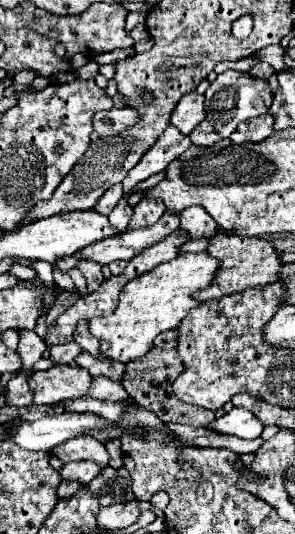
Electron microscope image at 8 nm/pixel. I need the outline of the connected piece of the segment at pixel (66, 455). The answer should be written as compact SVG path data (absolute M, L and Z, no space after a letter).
M82 436L82 438L72 438L70 442L62 442L62 446L54 446L48 454L60 458L64 464L72 460L94 460L100 466L108 464L108 450L104 448L102 442L98 442L92 436Z

